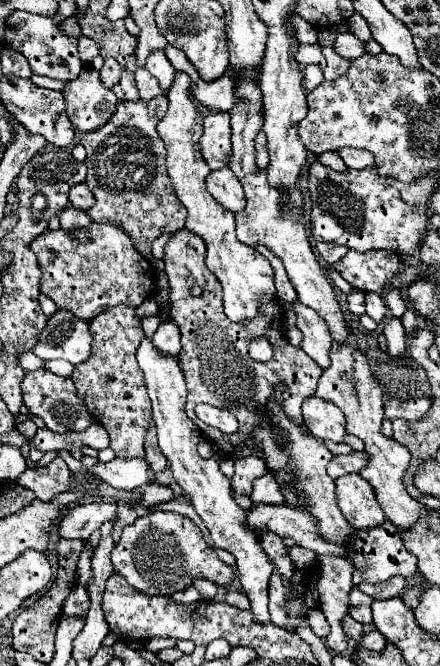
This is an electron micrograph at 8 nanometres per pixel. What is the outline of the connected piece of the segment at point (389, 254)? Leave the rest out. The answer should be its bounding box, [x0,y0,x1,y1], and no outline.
[333,249,399,293]

